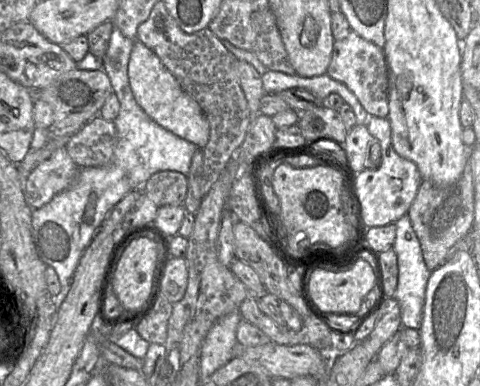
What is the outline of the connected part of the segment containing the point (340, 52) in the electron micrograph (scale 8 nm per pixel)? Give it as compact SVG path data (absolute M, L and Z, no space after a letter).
M351 30L345 38L334 41L326 74L343 83L370 116L387 118L389 112L388 70L383 48L363 39Z

